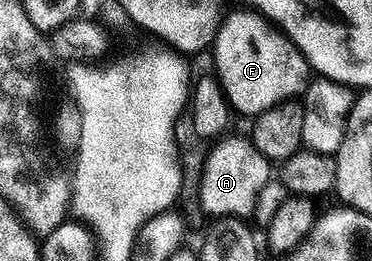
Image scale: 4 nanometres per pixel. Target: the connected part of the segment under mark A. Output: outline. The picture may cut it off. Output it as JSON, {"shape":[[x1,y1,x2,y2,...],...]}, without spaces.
{"shape":[[248,136,224,137,210,148,205,159,201,176,201,212,208,216,210,213,213,219,245,219,252,214,257,193,271,180,271,162,253,146]]}

